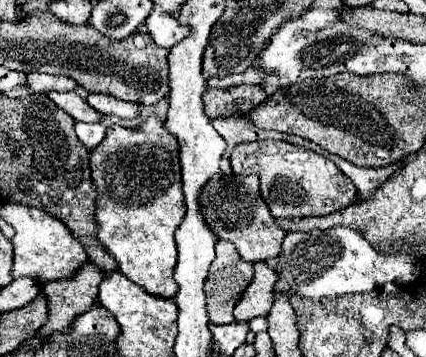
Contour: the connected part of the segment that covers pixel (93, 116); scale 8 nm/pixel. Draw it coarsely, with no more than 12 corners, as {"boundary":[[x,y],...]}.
{"boundary":[[70,92],[47,96],[74,120],[100,122],[102,114]]}

